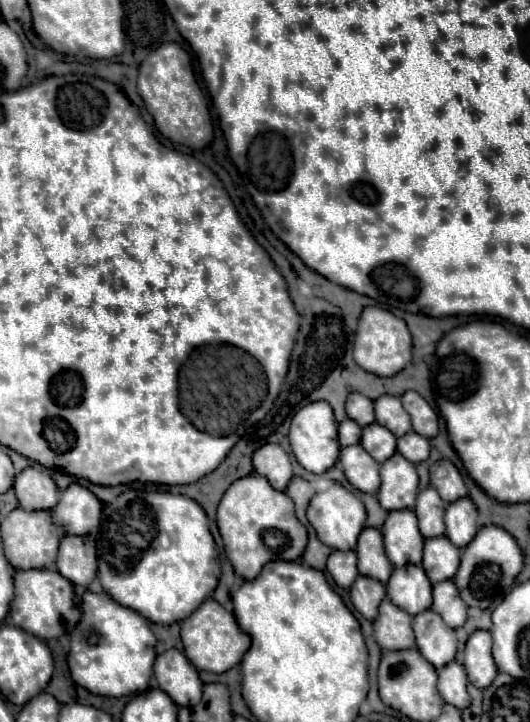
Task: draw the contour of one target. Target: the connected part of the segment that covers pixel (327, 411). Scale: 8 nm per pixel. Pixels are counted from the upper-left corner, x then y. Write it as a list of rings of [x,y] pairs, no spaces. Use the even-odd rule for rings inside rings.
[[[315,401],[299,409],[291,421],[289,429],[289,443],[293,445],[293,455],[297,457],[299,465],[311,473],[325,473],[331,469],[339,457],[339,443],[337,443],[337,421],[333,417],[333,409],[327,401]]]

